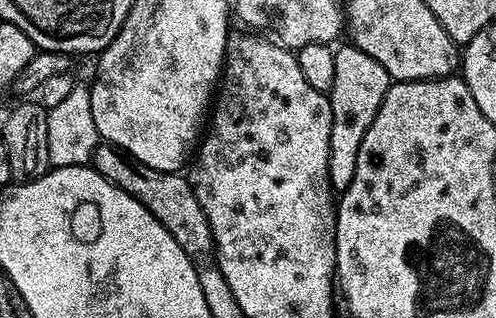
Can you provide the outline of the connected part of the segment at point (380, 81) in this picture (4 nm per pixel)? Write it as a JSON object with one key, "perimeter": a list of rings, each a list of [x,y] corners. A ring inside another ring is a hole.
{"perimeter":[[[345,44],[339,47],[334,56],[334,84],[330,91],[332,100],[332,123],[330,124],[330,160],[328,161],[328,185],[333,191],[342,192],[350,188],[350,180],[354,180],[354,164],[358,164],[358,148],[362,148],[362,136],[374,124],[374,116],[378,116],[378,108],[386,96],[390,79],[386,68],[374,60],[374,56],[366,56],[358,47]]]}

